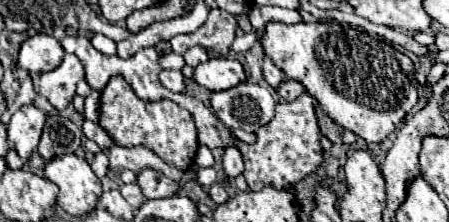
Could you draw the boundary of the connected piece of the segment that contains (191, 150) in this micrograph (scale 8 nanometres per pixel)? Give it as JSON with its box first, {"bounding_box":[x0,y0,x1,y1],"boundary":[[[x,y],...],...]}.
{"bounding_box":[99,77,197,171],"boundary":[[[111,77],[105,89],[101,91],[99,101],[99,125],[109,133],[109,137],[121,147],[143,145],[159,155],[165,163],[185,171],[193,165],[197,153],[197,129],[193,117],[187,109],[179,107],[169,99],[159,101],[141,101],[133,93],[131,85],[123,77]]]}

